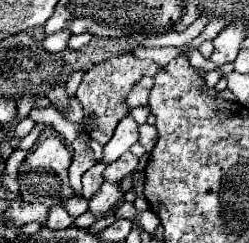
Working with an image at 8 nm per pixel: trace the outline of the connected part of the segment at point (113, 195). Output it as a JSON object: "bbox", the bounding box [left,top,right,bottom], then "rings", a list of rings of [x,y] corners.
{"bbox":[89,182,123,214],"rings":[[[103,182],[103,186],[99,188],[99,192],[93,196],[93,200],[89,202],[89,210],[93,214],[103,214],[107,212],[111,206],[115,206],[119,200],[123,198],[123,190],[121,190],[121,182]]]}

